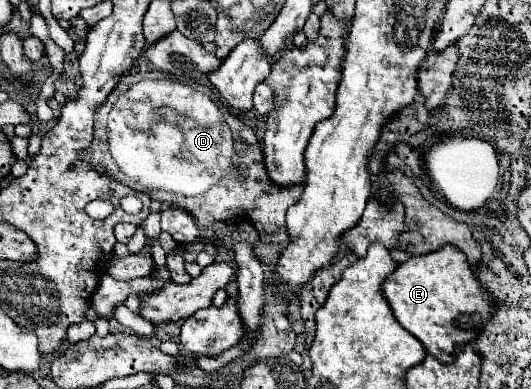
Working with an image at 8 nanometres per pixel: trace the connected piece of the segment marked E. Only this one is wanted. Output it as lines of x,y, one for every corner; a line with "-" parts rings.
444,245
434,253
410,257
406,263
400,263
396,267
396,271
384,281
382,289
384,289
384,297
388,299
398,323
402,323
406,327
406,331
410,331
414,337
418,337
422,341
422,345
426,347
426,353
434,355
440,363
446,363
446,365
454,361
458,347
478,339
478,333
484,331
484,327
488,325
488,321
494,313
492,295
488,291
484,291
484,287
476,279
472,267
466,261
466,255
458,247
452,247
452,245

